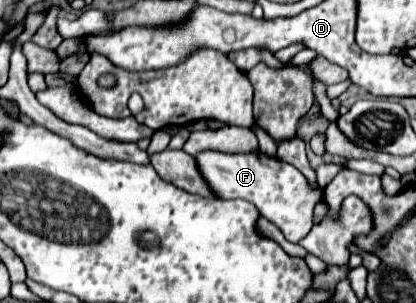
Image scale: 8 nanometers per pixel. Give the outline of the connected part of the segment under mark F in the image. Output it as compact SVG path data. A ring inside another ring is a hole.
M200 152L196 156L204 180L210 184L216 196L222 200L242 198L252 202L260 214L274 222L286 240L300 242L312 228L312 210L322 200L324 192L320 186L308 182L308 178L296 170L292 164L286 164L276 158L268 158L262 152L252 154L224 154L224 152Z

